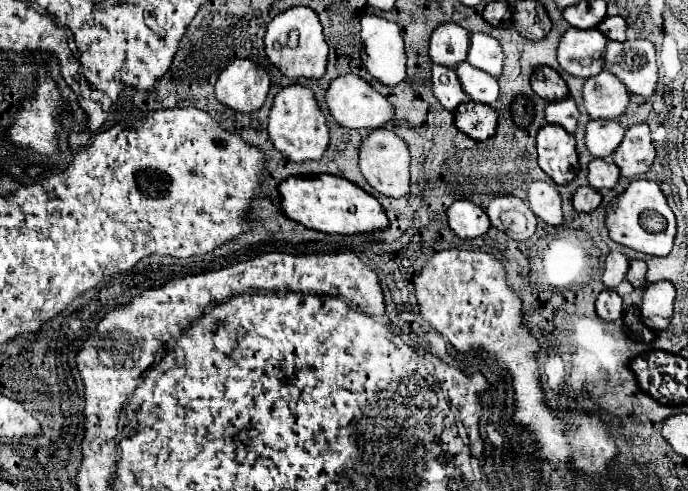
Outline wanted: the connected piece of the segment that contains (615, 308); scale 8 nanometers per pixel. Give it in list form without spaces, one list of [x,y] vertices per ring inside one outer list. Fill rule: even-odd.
[[[602,290],[596,296],[594,304],[596,304],[596,314],[606,322],[622,318],[622,298],[614,290]]]

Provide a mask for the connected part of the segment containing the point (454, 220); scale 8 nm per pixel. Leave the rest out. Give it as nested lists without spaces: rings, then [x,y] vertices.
[[[456,200],[448,210],[446,210],[448,226],[458,238],[476,238],[486,234],[490,228],[488,214],[474,206],[468,200]]]

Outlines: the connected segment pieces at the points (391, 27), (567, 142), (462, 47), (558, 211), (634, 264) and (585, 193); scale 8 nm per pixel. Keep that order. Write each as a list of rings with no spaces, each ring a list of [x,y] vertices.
[[[374,14],[362,16],[360,26],[364,44],[362,64],[368,74],[386,86],[400,84],[406,76],[406,54],[400,26]]]
[[[546,124],[536,134],[540,168],[556,182],[568,184],[578,172],[578,152],[574,138],[556,124]]]
[[[440,24],[432,36],[428,54],[434,64],[440,66],[456,66],[466,60],[470,40],[468,32],[458,24]]]
[[[532,182],[528,186],[528,204],[534,214],[550,226],[562,224],[562,198],[548,182]]]
[[[630,260],[630,268],[626,272],[626,280],[634,288],[644,288],[646,286],[646,264],[642,260]]]
[[[580,186],[572,196],[572,206],[576,212],[592,212],[596,206],[600,206],[600,202],[600,192],[590,186]]]

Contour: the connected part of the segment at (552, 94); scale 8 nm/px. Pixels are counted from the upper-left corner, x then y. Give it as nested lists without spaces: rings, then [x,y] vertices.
[[[538,66],[536,74],[530,76],[530,86],[546,102],[564,100],[568,96],[566,82],[560,78],[560,74],[556,70],[552,70],[548,66]]]

